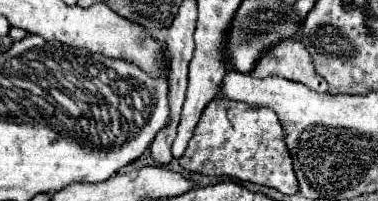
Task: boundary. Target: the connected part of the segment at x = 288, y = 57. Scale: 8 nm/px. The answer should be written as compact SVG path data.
M290 39L272 47L258 61L258 67L252 71L252 75L258 79L278 75L296 83L304 83L318 93L328 93L326 79L314 71L312 57L298 39Z

